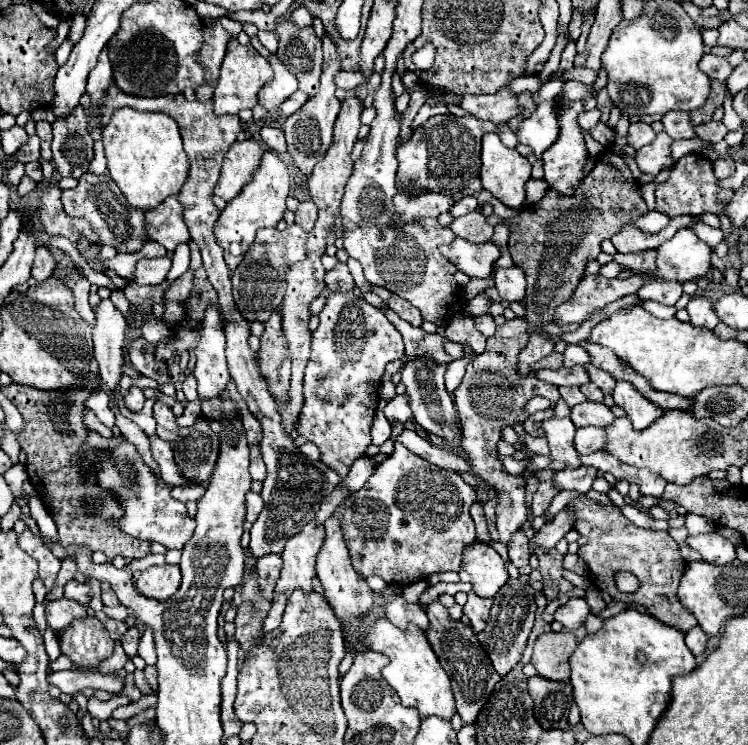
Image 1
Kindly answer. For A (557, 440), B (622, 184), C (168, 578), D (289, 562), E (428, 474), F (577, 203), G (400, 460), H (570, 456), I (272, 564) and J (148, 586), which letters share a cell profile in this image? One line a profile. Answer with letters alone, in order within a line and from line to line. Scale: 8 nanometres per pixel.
A H
B F
C J
D
E G
I

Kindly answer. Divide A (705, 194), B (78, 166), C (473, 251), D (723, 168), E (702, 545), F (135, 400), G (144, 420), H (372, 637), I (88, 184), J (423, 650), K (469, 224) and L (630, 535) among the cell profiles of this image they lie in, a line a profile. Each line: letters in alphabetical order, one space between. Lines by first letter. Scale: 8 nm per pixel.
A
B
C
D
E
F
G
H J
I
K
L

